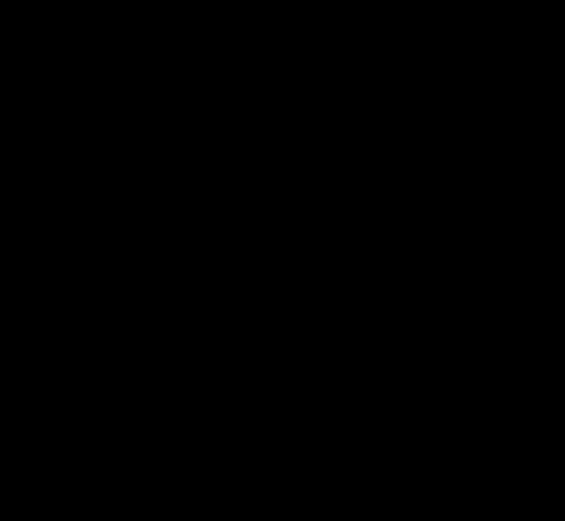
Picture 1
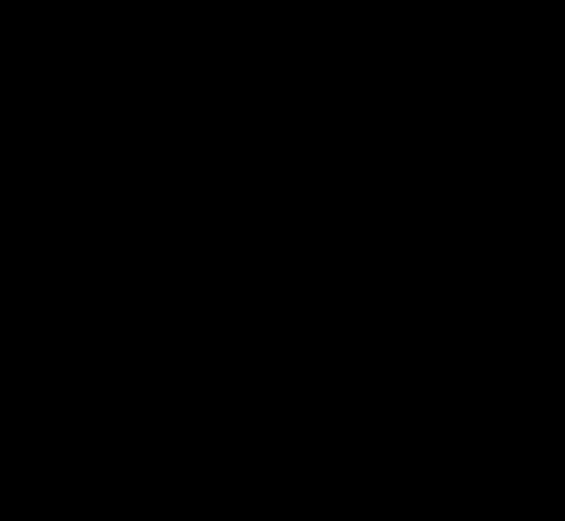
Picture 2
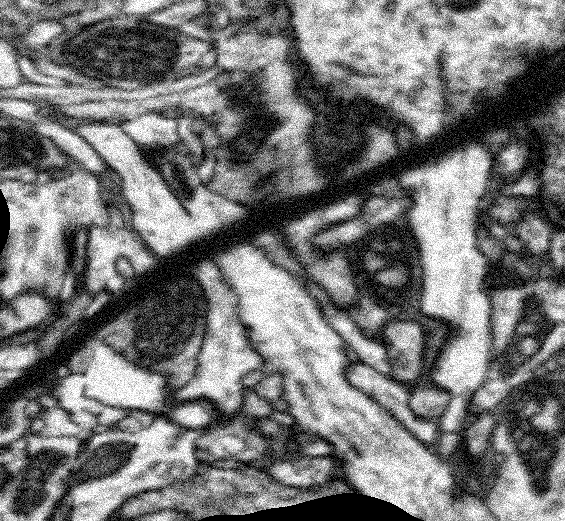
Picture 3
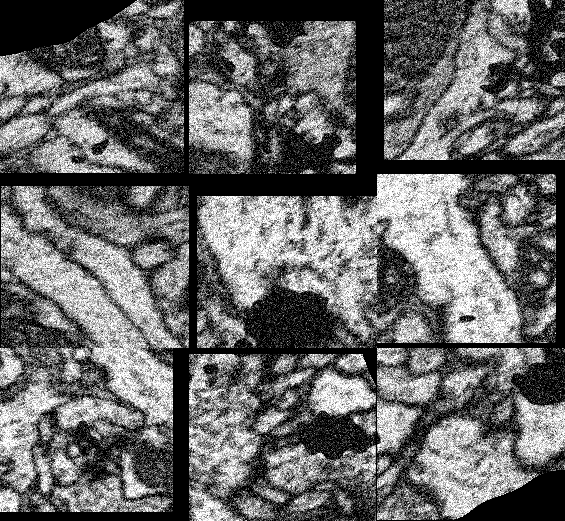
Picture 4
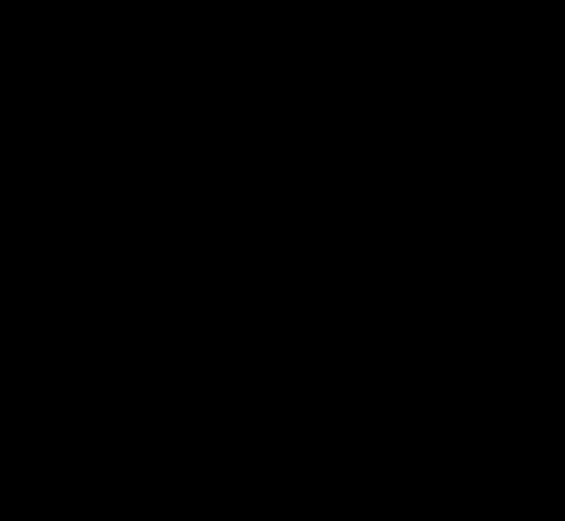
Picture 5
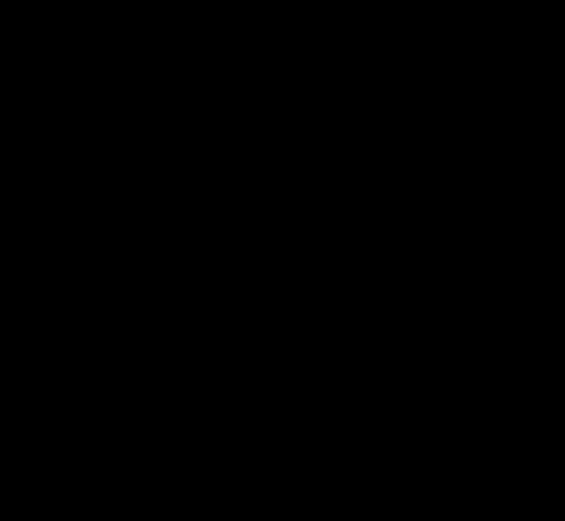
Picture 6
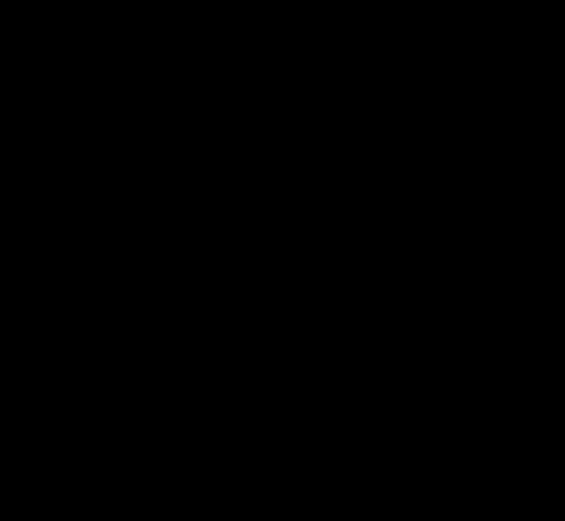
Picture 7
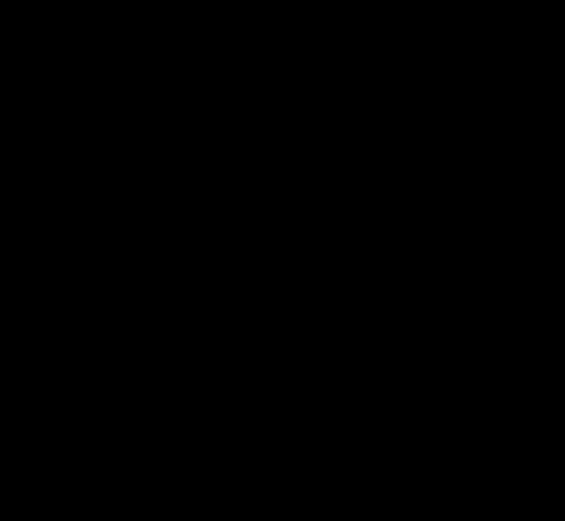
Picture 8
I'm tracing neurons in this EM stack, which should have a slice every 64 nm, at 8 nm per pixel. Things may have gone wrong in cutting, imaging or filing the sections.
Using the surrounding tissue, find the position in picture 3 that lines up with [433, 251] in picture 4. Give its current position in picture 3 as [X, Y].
[445, 265]

